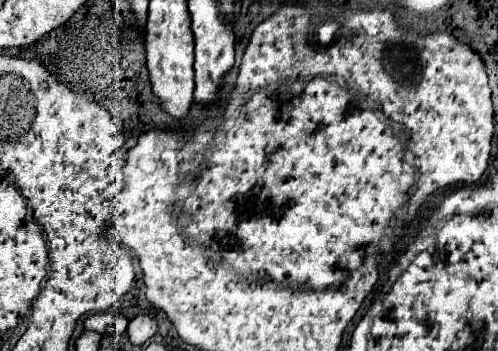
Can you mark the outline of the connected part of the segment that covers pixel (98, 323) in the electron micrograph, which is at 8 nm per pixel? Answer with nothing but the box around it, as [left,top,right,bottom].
[84,313,114,333]

